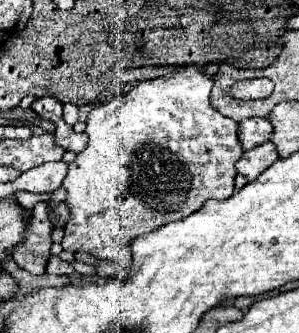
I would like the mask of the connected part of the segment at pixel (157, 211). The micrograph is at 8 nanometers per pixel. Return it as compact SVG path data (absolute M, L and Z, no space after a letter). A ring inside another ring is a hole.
M185 65L171 67L165 75L141 81L129 93L123 93L123 95L111 99L105 105L93 107L93 111L89 113L89 117L85 121L87 123L85 133L89 135L89 145L77 155L77 159L73 163L69 163L69 173L63 179L63 187L67 189L67 199L65 201L71 207L71 217L69 217L69 221L67 221L65 229L63 229L65 231L65 237L61 241L63 249L73 251L73 253L85 251L85 253L89 253L89 255L93 255L97 259L111 259L116 265L119 265L119 269L123 269L123 274L126 274L131 268L131 251L129 251L131 239L135 239L135 237L139 237L143 233L149 233L149 231L153 231L153 229L157 229L157 227L161 227L165 223L189 217L191 213L195 213L197 209L201 209L201 205L207 199L227 199L227 197L233 195L233 183L235 183L235 175L237 175L235 163L243 155L243 147L241 147L241 141L239 141L239 123L231 121L229 117L223 117L211 105L209 95L211 95L213 83L215 83L215 77L207 75L197 65L191 65L191 67L185 67Z

